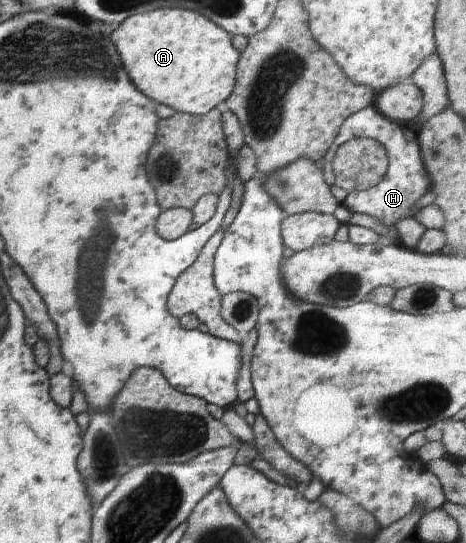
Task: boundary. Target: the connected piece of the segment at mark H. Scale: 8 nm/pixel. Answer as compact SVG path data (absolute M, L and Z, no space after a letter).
M375 105L367 106L343 121L337 137L335 137L331 147L325 153L320 166L327 185L333 186L335 183L332 161L337 148L354 137L373 138L383 145L387 152L388 167L385 177L377 185L368 190L348 193L343 205L352 213L365 214L373 217L373 219L377 219L391 233L397 233L395 223L399 219L405 219L405 217L417 217L417 213L423 208L417 209L414 208L414 205L431 189L431 179L429 179L429 175L425 171L425 165L423 165L420 145L417 139L408 141L403 135L401 125L379 113Z

